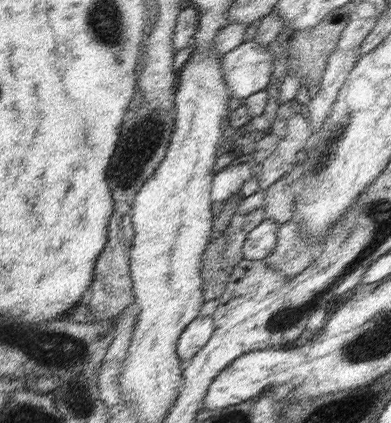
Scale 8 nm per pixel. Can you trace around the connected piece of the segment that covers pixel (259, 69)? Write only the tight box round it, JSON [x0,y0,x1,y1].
[220,39,275,100]

